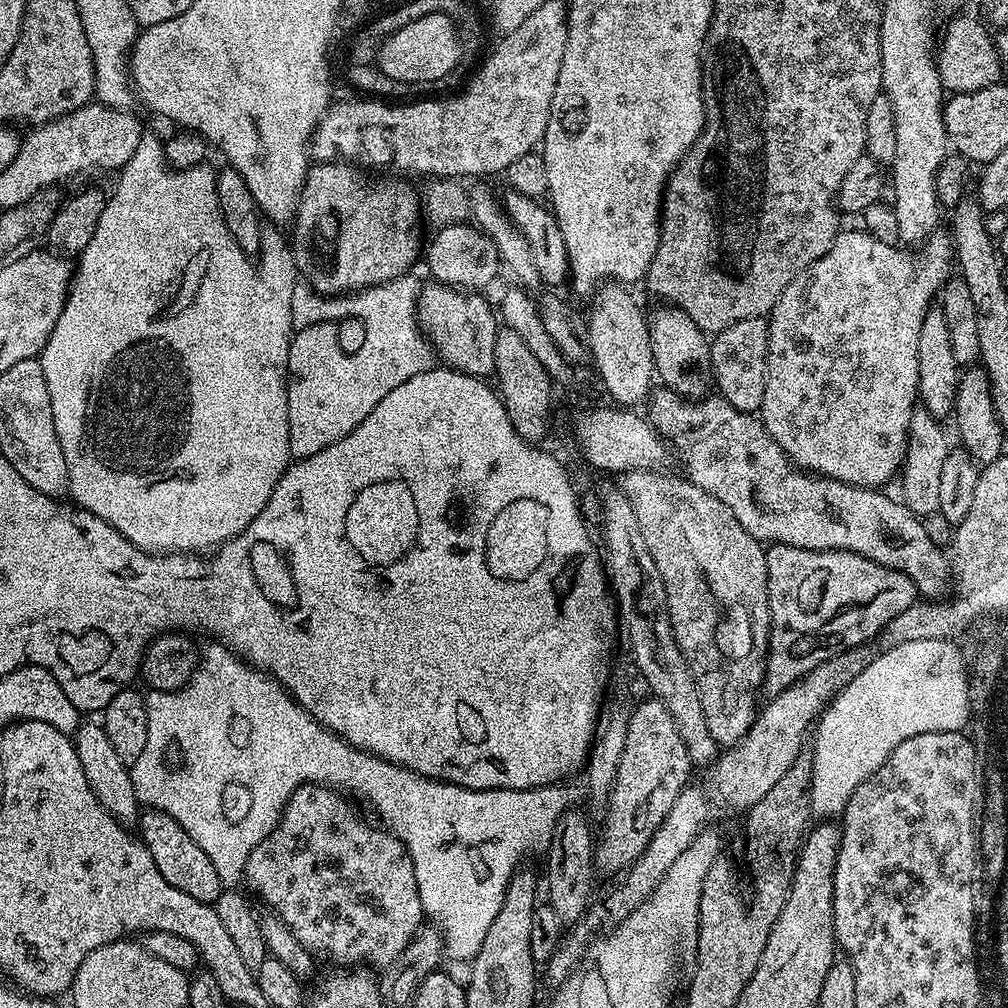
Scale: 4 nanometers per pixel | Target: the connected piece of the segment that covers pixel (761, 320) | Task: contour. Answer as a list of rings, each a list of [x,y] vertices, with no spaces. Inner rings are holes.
[[[748,316],[734,326],[715,333],[712,346],[712,378],[715,391],[734,410],[759,413],[764,393],[764,375],[768,369],[768,321],[763,316]]]

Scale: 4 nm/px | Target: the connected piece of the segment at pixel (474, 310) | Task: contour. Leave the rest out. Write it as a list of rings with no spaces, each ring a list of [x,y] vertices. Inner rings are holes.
[[[435,282],[421,287],[420,301],[416,304],[416,318],[435,355],[445,365],[468,376],[488,378],[495,373],[494,342],[498,331],[498,316],[483,300],[483,295],[469,294],[458,288],[447,288]]]

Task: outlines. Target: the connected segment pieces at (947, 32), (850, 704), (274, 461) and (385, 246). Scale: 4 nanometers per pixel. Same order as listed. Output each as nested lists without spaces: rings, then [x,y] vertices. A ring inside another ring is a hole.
[[[960,16],[950,21],[945,28],[943,25],[935,53],[936,69],[945,93],[977,92],[1001,83],[1002,69],[995,39],[991,31],[987,32],[989,29],[985,21],[980,20],[972,16]]]
[[[915,640],[914,642],[902,642],[902,646],[894,646],[893,648],[885,648],[879,653],[881,656],[873,655],[869,659],[866,667],[862,669],[857,676],[851,680],[839,694],[832,699],[832,703],[825,708],[824,713],[820,715],[820,719],[814,728],[814,740],[816,736],[816,745],[810,748],[812,754],[812,810],[811,815],[816,818],[836,818],[843,813],[844,808],[850,802],[850,798],[854,794],[854,790],[858,790],[858,786],[862,786],[862,782],[866,782],[876,773],[886,762],[886,758],[890,758],[892,751],[898,746],[902,746],[902,742],[906,742],[906,738],[914,738],[918,734],[926,734],[927,732],[959,732],[967,729],[968,724],[968,692],[970,693],[970,672],[966,667],[966,656],[964,658],[959,647],[951,640]]]
[[[148,134],[141,135],[138,150],[134,150],[130,162],[126,162],[126,166],[119,169],[120,181],[117,182],[112,196],[110,192],[104,201],[102,218],[98,218],[98,230],[94,230],[94,238],[90,238],[90,242],[84,247],[84,251],[79,253],[80,265],[78,263],[75,265],[72,287],[66,302],[62,306],[62,314],[58,314],[58,322],[54,322],[54,330],[46,342],[44,351],[38,357],[42,366],[42,374],[46,374],[46,386],[50,390],[50,406],[54,410],[54,430],[58,430],[58,442],[62,442],[62,454],[66,454],[67,495],[90,514],[98,514],[98,518],[110,522],[110,526],[114,526],[114,530],[121,532],[131,544],[138,546],[144,552],[153,554],[170,552],[204,554],[226,543],[230,538],[242,534],[242,530],[246,530],[246,526],[250,526],[250,522],[254,522],[254,518],[258,518],[258,514],[262,514],[262,506],[266,506],[266,502],[270,502],[270,494],[274,490],[274,486],[280,481],[282,474],[288,470],[290,463],[286,457],[280,456],[280,424],[268,424],[268,432],[264,432],[264,440],[256,440],[256,444],[248,444],[248,428],[236,428],[236,416],[240,416],[240,408],[244,408],[244,404],[236,404],[236,396],[240,396],[240,392],[244,392],[244,384],[240,384],[240,380],[244,380],[244,376],[240,376],[240,372],[244,372],[244,344],[248,344],[248,340],[260,340],[260,280],[256,280],[256,276],[252,276],[256,264],[234,242],[230,230],[226,230],[226,222],[220,213],[218,194],[216,193],[218,172],[217,169],[212,169],[210,165],[211,163],[205,162],[196,164],[192,168],[173,170],[164,158],[164,146],[161,137],[148,136]]]
[[[320,162],[315,166],[309,167],[308,177],[304,183],[304,189],[300,195],[300,202],[296,206],[296,219],[294,227],[291,229],[292,237],[290,243],[292,253],[296,259],[296,271],[308,285],[316,292],[320,292],[324,296],[338,296],[345,293],[357,292],[363,288],[374,287],[376,284],[398,280],[401,276],[409,271],[408,268],[416,260],[416,255],[421,255],[422,244],[420,248],[420,232],[416,229],[416,223],[419,222],[420,216],[422,220],[422,200],[419,195],[416,196],[404,184],[384,184],[381,188],[375,188],[372,184],[367,184],[362,177],[359,176],[355,167],[349,166],[344,162]]]

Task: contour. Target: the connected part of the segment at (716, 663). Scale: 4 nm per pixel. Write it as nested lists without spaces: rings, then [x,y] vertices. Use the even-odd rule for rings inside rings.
[[[641,470],[639,472],[625,472],[622,476],[622,487],[626,498],[634,506],[634,515],[638,518],[638,527],[642,529],[642,538],[646,541],[646,550],[650,550],[650,558],[654,558],[654,566],[658,566],[658,574],[662,574],[662,586],[666,590],[666,602],[668,603],[668,617],[672,627],[672,636],[678,642],[678,650],[682,650],[682,658],[686,658],[688,669],[698,690],[698,698],[702,702],[702,714],[706,714],[706,726],[710,726],[710,734],[716,740],[721,749],[727,750],[735,747],[743,740],[744,735],[752,729],[752,724],[758,715],[758,703],[756,704],[756,691],[761,691],[764,682],[764,662],[768,658],[768,627],[770,622],[770,610],[768,609],[768,575],[766,574],[766,548],[759,540],[756,540],[742,525],[738,518],[730,514],[714,494],[706,494],[698,486],[694,486],[683,475],[667,476],[664,470]]]

